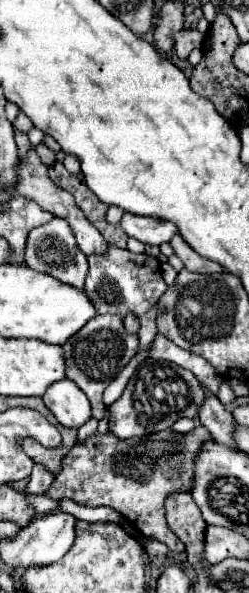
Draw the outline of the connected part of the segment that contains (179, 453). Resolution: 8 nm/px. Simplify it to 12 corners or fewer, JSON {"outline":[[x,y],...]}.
{"outline":[[205,426],[67,454],[47,496],[109,506],[183,552],[165,500],[193,490]]}

